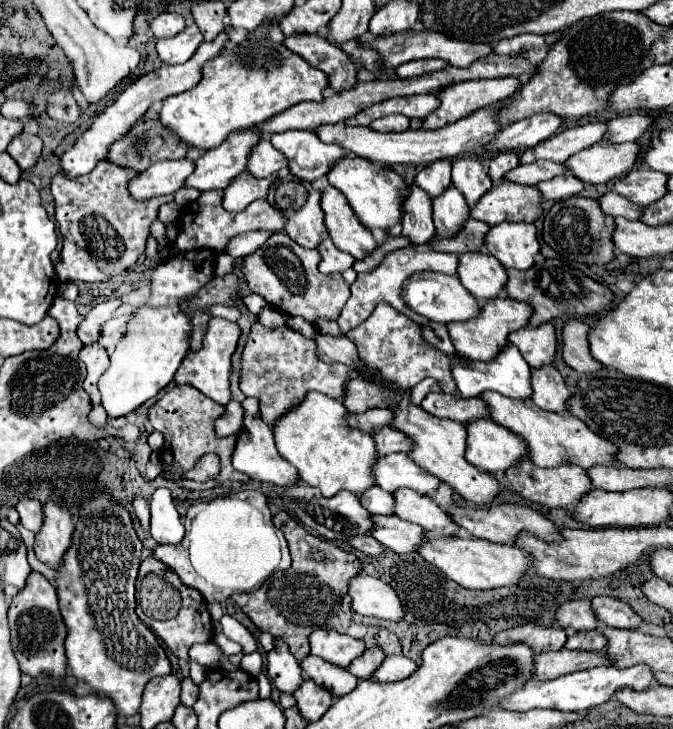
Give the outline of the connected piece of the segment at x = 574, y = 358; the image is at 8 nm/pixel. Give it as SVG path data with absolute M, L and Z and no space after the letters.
M571 320L563 328L563 360L577 372L597 372L603 368L589 352L589 326Z

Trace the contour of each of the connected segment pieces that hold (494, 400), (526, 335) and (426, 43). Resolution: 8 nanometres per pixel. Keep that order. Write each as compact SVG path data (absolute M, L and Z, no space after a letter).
M485 392L481 396L489 404L491 418L509 428L511 432L517 432L529 446L529 458L541 468L553 468L559 464L575 464L581 466L583 470L589 470L593 466L615 466L617 464L617 446L611 442L605 442L601 436L597 436L593 430L589 430L581 420L577 420L573 414L553 414L539 410L537 406L527 408L525 402L519 400L509 400L497 392Z
M543 324L539 328L521 328L509 336L511 344L515 344L525 356L531 368L543 368L545 364L553 364L557 354L557 334L551 324Z
M409 30L405 34L375 38L375 40L371 40L371 44L373 44L373 48L377 48L377 52L381 52L381 56L385 56L385 64L389 64L389 70L395 70L399 64L405 64L405 62L411 62L411 60L421 60L421 58L441 58L449 66L465 68L473 60L479 60L479 58L493 52L493 44L475 44L475 42L463 42L463 40L449 40L449 36L441 36L439 32L425 32L425 30L421 30L421 32Z

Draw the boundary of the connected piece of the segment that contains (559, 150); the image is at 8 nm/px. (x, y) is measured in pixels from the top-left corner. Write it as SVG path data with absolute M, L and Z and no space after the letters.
M589 122L583 126L575 126L563 130L549 140L537 144L537 148L529 148L521 156L521 164L529 164L535 160L551 160L551 162L565 162L569 156L597 144L607 132L607 124L603 122Z

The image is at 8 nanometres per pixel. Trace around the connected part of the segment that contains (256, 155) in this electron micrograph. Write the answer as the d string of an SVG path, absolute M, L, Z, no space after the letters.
M261 140L261 144L253 148L247 162L247 172L251 172L257 178L267 178L283 168L287 168L285 156L277 152L269 140Z

